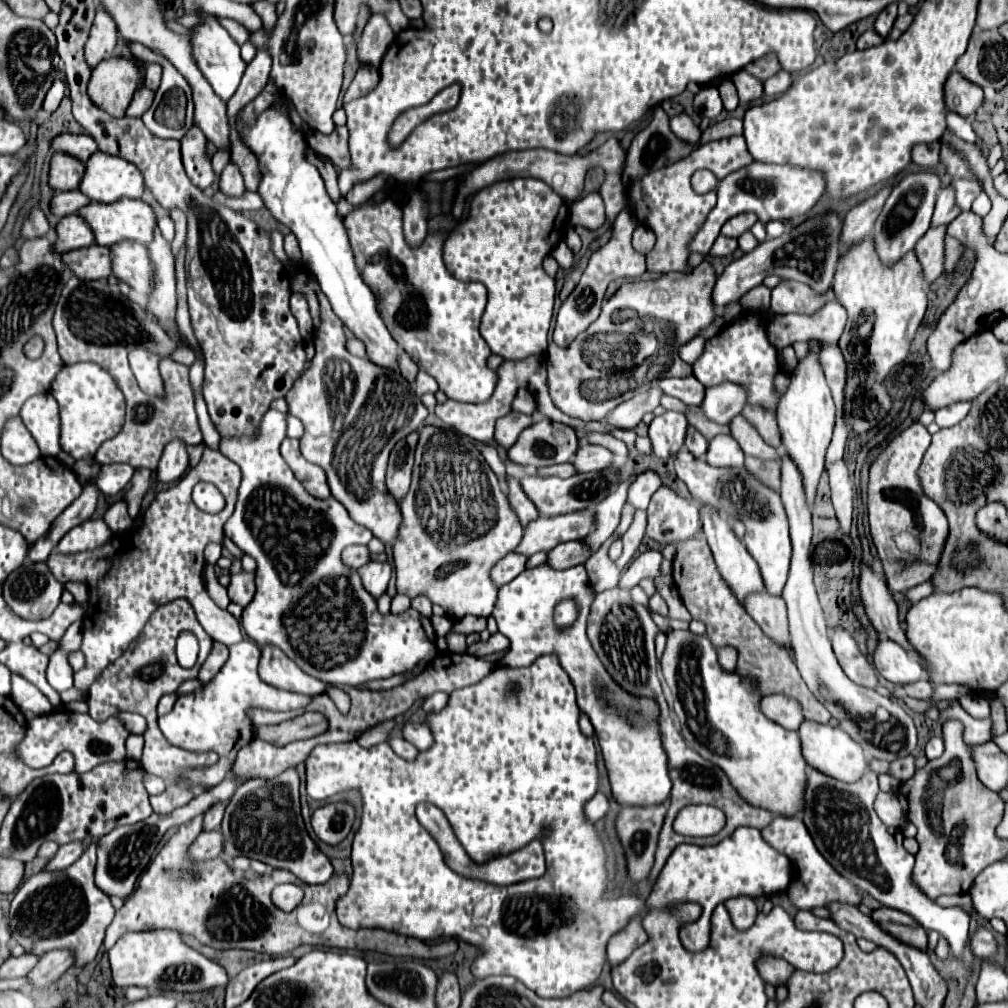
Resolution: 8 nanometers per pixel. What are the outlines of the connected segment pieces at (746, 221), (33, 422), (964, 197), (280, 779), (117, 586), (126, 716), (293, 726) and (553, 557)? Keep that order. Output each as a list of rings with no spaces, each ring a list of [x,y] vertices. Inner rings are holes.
[[[754,214],[734,216],[734,218],[730,218],[730,220],[722,226],[720,234],[722,234],[722,236],[740,236],[740,234],[744,234],[756,220],[758,220],[758,218],[756,218]]]
[[[36,394],[28,398],[20,416],[40,446],[42,456],[56,456],[61,451],[59,405],[52,394]]]
[[[954,178],[952,186],[956,190],[956,204],[962,210],[970,210],[974,198],[982,192],[980,184],[976,180],[968,180],[968,178]]]
[[[288,768],[272,780],[254,778],[242,782],[230,798],[222,820],[224,854],[232,858],[256,858],[264,864],[270,864],[272,868],[286,868],[294,872],[306,884],[324,884],[334,870],[330,860],[318,850],[306,832],[300,814],[298,784],[300,778],[294,768]]]
[[[204,446],[198,466],[190,468],[176,486],[156,494],[140,526],[112,534],[106,544],[92,552],[60,554],[54,550],[50,554],[46,564],[58,580],[80,580],[88,586],[88,608],[82,624],[84,640],[80,648],[86,656],[86,668],[74,674],[74,686],[80,692],[86,692],[98,674],[118,656],[122,656],[130,642],[142,632],[150,614],[168,600],[190,600],[202,628],[212,636],[212,640],[218,640],[226,646],[242,640],[238,620],[228,610],[222,610],[214,604],[202,578],[206,566],[204,546],[208,542],[222,542],[222,526],[234,512],[238,484],[240,468],[226,460],[220,452]],[[202,480],[212,480],[226,498],[226,506],[218,514],[202,512],[192,502],[192,488]]]
[[[120,712],[118,714],[122,724],[126,724],[126,728],[132,732],[132,734],[144,734],[146,728],[148,728],[148,722],[144,716],[140,714],[132,714],[132,712]]]
[[[304,712],[292,720],[276,726],[254,726],[254,738],[266,740],[276,746],[286,746],[294,740],[304,740],[322,734],[328,728],[326,718],[318,712]]]
[[[574,540],[574,542],[562,542],[556,548],[552,548],[548,552],[546,564],[554,570],[566,570],[576,564],[584,564],[588,558],[590,558],[590,550],[582,542]]]

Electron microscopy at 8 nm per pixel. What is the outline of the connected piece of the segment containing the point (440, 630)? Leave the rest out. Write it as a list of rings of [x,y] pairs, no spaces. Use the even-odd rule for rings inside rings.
[[[432,616],[430,620],[432,620],[432,626],[436,630],[436,636],[446,636],[454,624],[448,616]]]

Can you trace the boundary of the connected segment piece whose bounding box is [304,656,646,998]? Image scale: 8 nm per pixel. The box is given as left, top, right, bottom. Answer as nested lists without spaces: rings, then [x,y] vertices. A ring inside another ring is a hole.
[[[538,656],[538,660],[534,660],[534,664],[530,664],[528,668],[506,668],[500,666],[496,670],[492,670],[492,674],[488,674],[482,682],[478,682],[476,686],[470,688],[462,688],[450,694],[448,706],[438,712],[438,714],[430,714],[426,718],[426,722],[432,728],[434,734],[434,746],[426,752],[420,752],[418,758],[414,762],[402,760],[400,756],[394,756],[392,748],[388,742],[376,744],[372,748],[362,748],[356,740],[352,742],[344,742],[344,744],[320,744],[316,746],[304,766],[306,766],[306,792],[310,798],[314,800],[326,800],[332,794],[344,794],[352,788],[358,788],[362,792],[362,824],[360,830],[354,836],[354,844],[352,844],[352,880],[350,880],[350,888],[348,892],[338,898],[336,902],[336,914],[342,926],[352,928],[352,930],[360,930],[360,928],[382,928],[388,932],[398,932],[404,936],[412,936],[418,940],[436,940],[440,936],[452,936],[452,938],[462,938],[468,944],[474,944],[482,950],[482,956],[478,958],[478,964],[472,964],[472,974],[482,980],[494,974],[508,974],[514,976],[516,980],[524,982],[530,990],[534,990],[538,996],[542,998],[566,998],[570,994],[574,994],[576,990],[582,988],[590,988],[596,984],[602,968],[604,968],[604,960],[606,960],[606,944],[608,938],[612,934],[616,934],[618,930],[622,930],[630,916],[634,916],[640,908],[644,908],[646,904],[642,900],[638,900],[636,896],[620,896],[620,898],[606,898],[606,854],[602,848],[602,842],[598,840],[598,834],[594,830],[594,826],[590,822],[586,822],[584,818],[584,804],[596,794],[598,790],[598,768],[596,768],[596,748],[592,738],[584,736],[580,732],[578,726],[578,714],[580,708],[576,704],[576,696],[574,696],[574,686],[570,682],[570,678],[566,676],[566,672],[560,668],[558,658],[556,656]],[[504,680],[516,680],[518,690],[516,692],[508,692],[508,686]],[[418,802],[432,802],[436,804],[440,810],[444,810],[446,818],[450,820],[456,838],[460,840],[460,844],[464,846],[466,854],[472,858],[472,862],[476,864],[484,864],[486,860],[494,858],[494,856],[502,856],[502,854],[510,854],[514,850],[524,848],[530,840],[538,838],[544,828],[550,828],[548,836],[544,838],[544,854],[546,854],[546,874],[540,878],[532,878],[530,882],[518,882],[518,884],[510,884],[510,886],[494,886],[490,882],[478,882],[478,880],[468,880],[456,872],[452,872],[444,858],[442,852],[438,848],[438,844],[434,842],[434,838],[424,830],[424,826],[416,820],[414,808]]]

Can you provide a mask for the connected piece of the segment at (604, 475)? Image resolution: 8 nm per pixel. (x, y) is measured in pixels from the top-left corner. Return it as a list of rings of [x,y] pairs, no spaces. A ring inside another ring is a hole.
[[[610,466],[602,472],[586,472],[586,474],[574,474],[566,480],[562,478],[538,478],[538,476],[526,476],[522,478],[522,488],[528,494],[528,498],[536,504],[538,512],[544,516],[556,516],[556,514],[566,514],[566,512],[578,512],[586,508],[594,508],[600,504],[610,490],[618,484],[620,472],[616,466]]]

